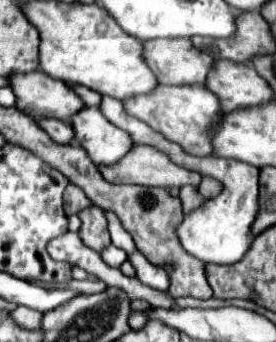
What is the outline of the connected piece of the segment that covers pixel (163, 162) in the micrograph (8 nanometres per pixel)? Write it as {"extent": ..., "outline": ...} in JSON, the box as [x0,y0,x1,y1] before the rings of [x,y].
{"extent":[97,145,201,187],"outline":[[[133,145],[133,149],[117,163],[117,165],[105,165],[97,167],[103,179],[109,183],[135,183],[135,185],[145,185],[145,187],[183,187],[183,185],[193,185],[197,187],[201,181],[201,175],[197,171],[189,171],[185,167],[175,165],[169,161],[169,157],[155,147],[149,145]]]}

